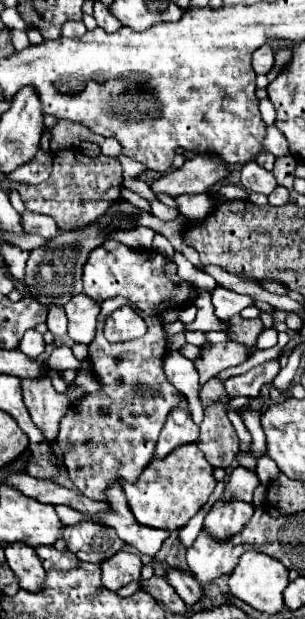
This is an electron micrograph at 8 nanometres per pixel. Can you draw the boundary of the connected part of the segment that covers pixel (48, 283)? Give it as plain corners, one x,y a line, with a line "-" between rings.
117,201
115,205
111,205
111,209
95,223
79,229
79,231
59,231
53,239
49,239
43,247
37,247
29,253
27,259
27,267
25,267
25,285
27,285
27,295
33,297
35,301
39,301
45,307
57,305
63,307
71,297
83,293
83,265
87,263
89,253
103,245
107,235
117,231
117,223
115,223
115,215
125,215
125,217
135,217
137,209
127,203
127,201

